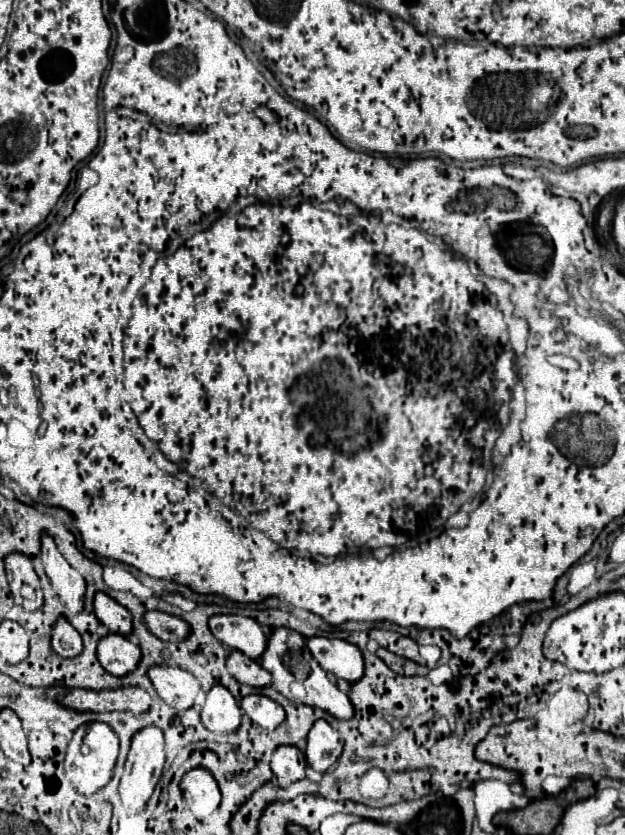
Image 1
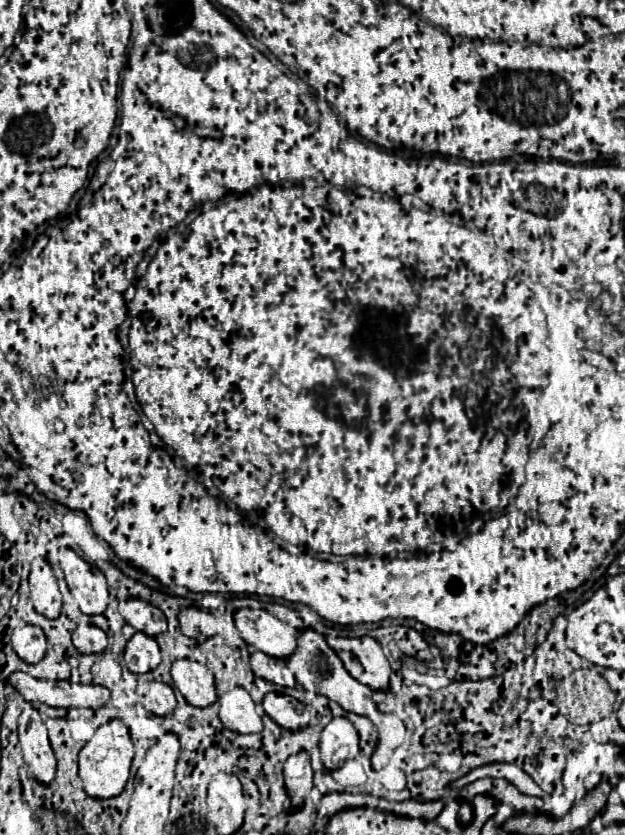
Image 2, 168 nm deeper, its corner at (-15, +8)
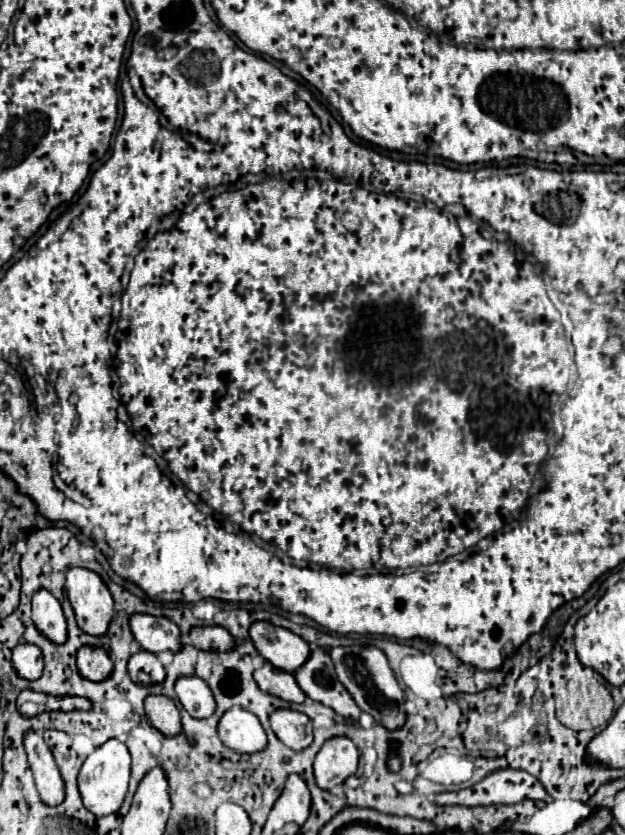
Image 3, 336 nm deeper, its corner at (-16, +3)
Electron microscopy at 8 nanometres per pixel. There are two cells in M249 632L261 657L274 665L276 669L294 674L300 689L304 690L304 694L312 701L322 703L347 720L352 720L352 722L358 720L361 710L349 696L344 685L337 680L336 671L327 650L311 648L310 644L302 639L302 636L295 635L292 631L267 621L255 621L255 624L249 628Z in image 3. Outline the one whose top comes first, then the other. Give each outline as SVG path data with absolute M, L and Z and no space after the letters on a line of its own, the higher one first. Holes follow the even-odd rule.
M255 621L249 632L261 657L286 673L295 674L306 663L313 650L302 636L267 621Z
M313 648L306 663L294 674L296 682L304 694L312 701L322 703L338 715L355 722L361 710L349 696L344 685L337 680L335 668L329 652L322 648Z

